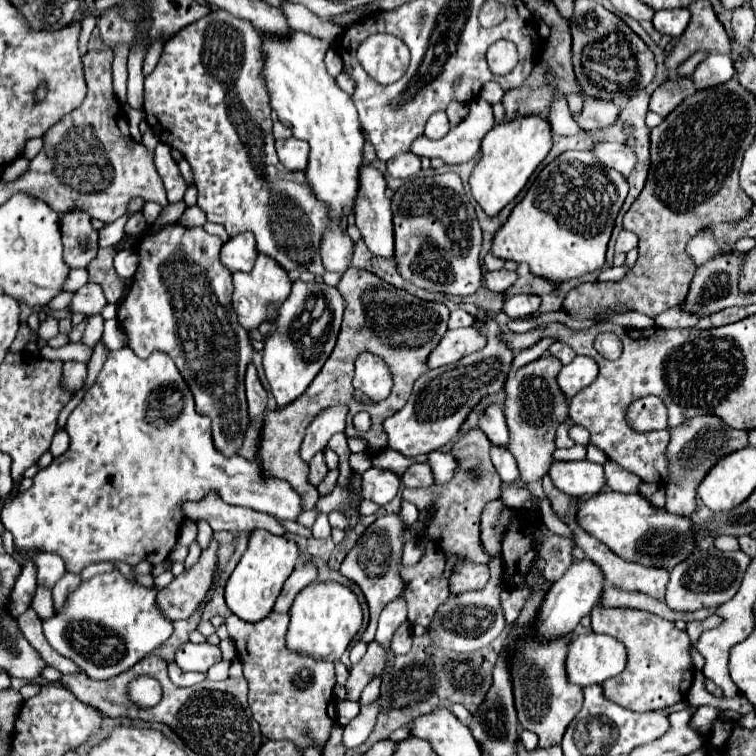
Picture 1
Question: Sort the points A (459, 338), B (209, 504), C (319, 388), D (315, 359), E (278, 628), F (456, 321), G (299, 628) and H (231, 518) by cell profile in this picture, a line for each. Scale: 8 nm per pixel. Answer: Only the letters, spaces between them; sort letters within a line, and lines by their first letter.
A
B H
C
D
E
F
G

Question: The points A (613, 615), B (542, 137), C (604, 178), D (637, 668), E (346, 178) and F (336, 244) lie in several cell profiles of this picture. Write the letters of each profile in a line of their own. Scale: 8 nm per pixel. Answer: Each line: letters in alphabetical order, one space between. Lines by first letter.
A D
B
C
E F

